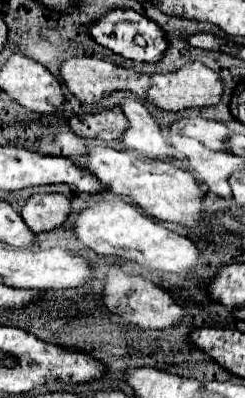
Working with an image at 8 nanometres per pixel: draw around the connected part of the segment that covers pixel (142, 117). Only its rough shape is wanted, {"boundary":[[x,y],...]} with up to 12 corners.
{"boundary":[[126,98],[120,144],[156,160],[186,160],[146,104]]}

